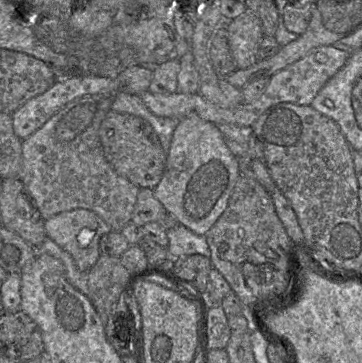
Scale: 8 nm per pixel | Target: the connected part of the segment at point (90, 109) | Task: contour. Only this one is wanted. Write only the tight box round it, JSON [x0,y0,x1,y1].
[20,65,153,231]

